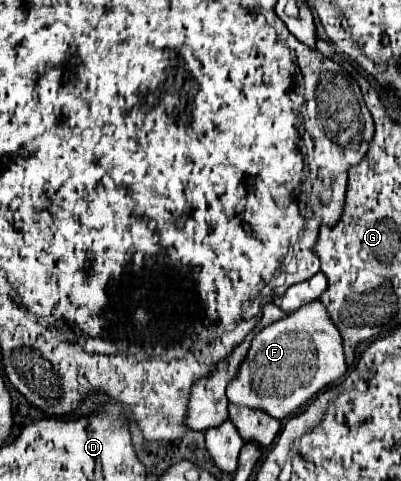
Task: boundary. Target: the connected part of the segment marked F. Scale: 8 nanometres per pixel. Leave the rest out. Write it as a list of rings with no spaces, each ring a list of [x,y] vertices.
[[[314,301],[256,333],[240,375],[228,385],[226,395],[234,405],[264,409],[268,415],[284,419],[326,385],[344,377],[346,369],[342,335],[326,307]]]

